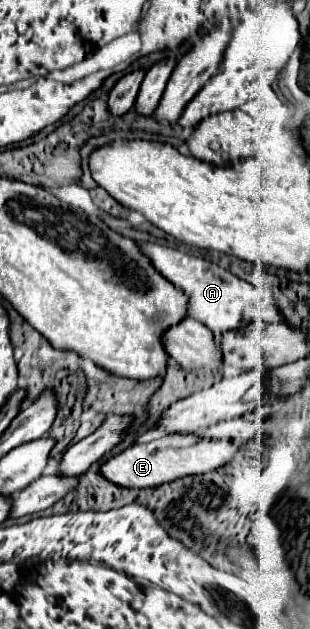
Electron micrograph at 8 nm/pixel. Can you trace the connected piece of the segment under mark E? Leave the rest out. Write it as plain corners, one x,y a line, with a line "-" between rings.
168,434
164,438
152,440
148,444
136,444
130,446
128,450
112,456
100,466
100,474
108,478
116,486
124,488
154,488
166,482
172,482
176,478
192,476
192,474
204,474
214,468
220,468
232,456
236,454
238,446
234,442
218,440
218,442
208,442
202,440
198,434

